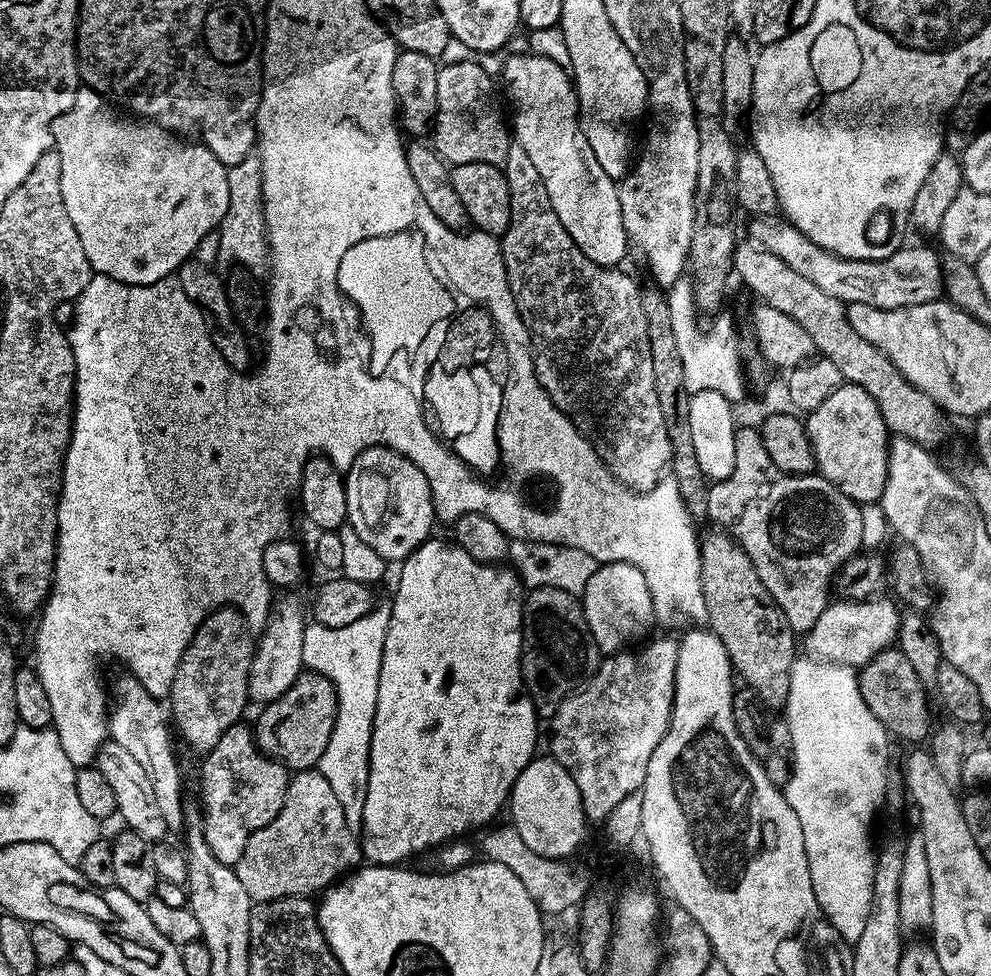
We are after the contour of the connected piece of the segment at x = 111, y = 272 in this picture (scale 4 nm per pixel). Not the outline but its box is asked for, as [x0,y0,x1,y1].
[52,86,230,284]

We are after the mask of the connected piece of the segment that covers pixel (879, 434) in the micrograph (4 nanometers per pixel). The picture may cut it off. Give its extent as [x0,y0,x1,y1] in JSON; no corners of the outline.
[806,382,890,506]

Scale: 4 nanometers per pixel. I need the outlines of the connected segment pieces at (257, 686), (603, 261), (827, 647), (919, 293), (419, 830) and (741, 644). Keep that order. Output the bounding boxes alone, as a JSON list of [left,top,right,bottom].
[[248,594,306,706],[504,54,629,268],[803,598,902,669],[748,218,944,308],[362,538,538,866],[700,531,798,709]]

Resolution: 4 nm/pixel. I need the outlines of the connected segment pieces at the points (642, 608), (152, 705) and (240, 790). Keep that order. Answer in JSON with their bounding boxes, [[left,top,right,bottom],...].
[[582,564,654,654],[106,674,186,830],[200,722,290,866]]

